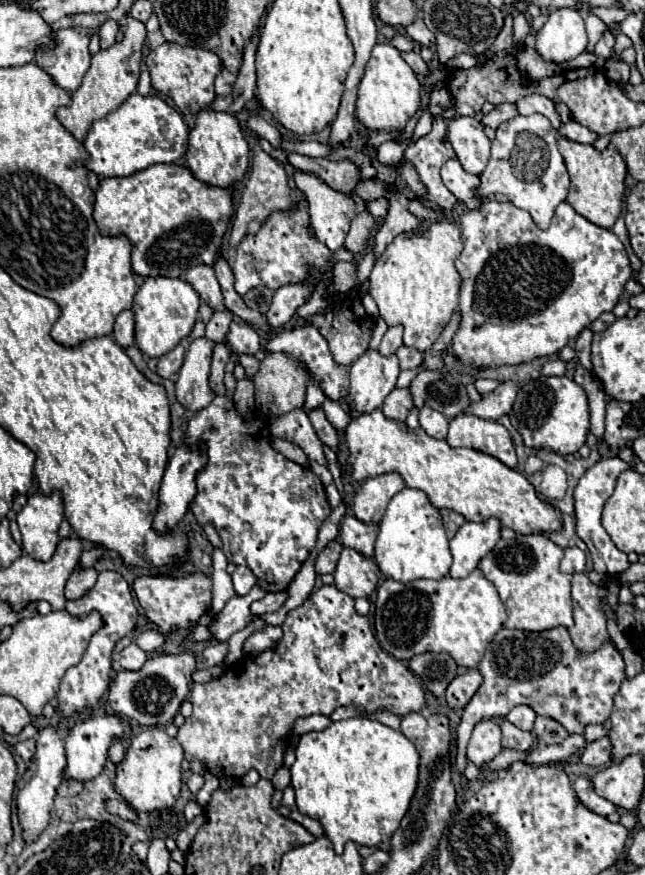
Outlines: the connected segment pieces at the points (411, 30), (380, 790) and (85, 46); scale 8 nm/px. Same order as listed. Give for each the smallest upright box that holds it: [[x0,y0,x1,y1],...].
[[405,16,435,46],[291,716,419,854],[35,28,91,92]]

